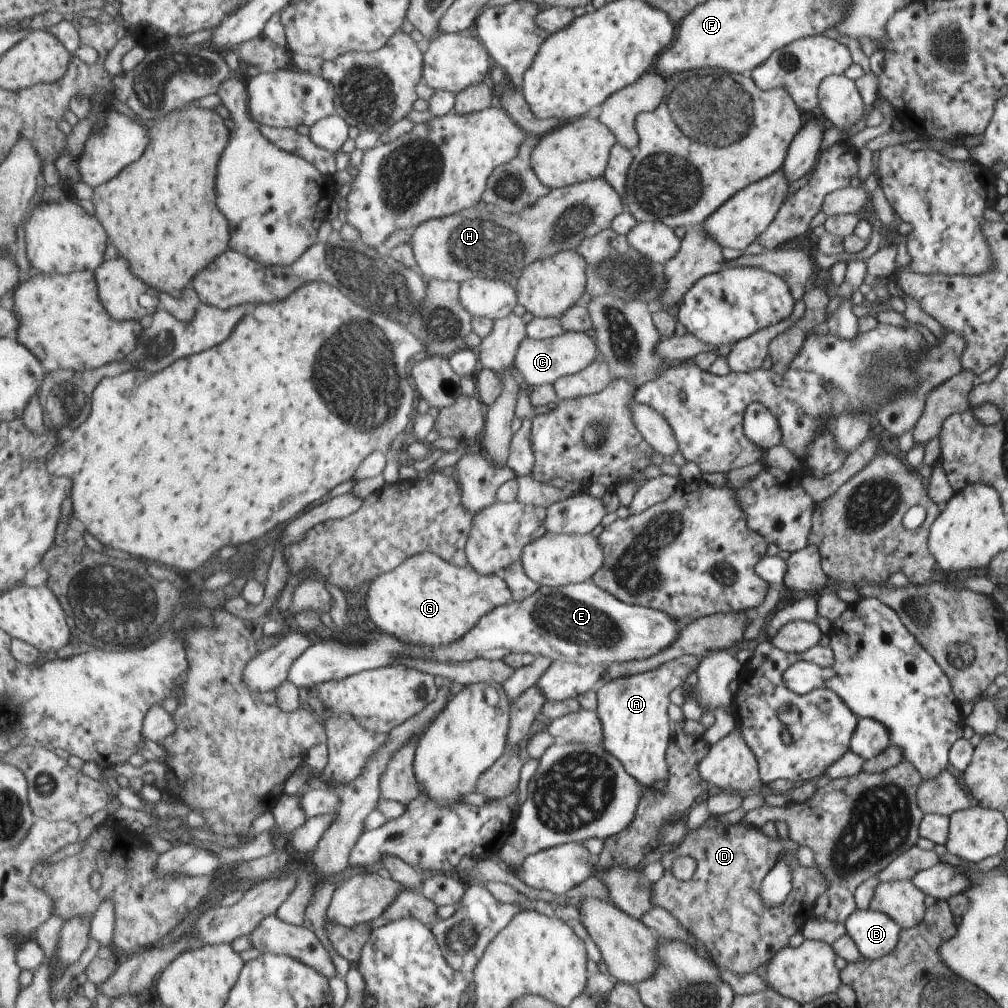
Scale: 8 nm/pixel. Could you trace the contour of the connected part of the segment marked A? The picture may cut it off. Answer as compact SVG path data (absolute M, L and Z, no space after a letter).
M684 655L668 660L654 670L635 675L622 676L608 682L602 682L597 688L597 711L603 722L602 745L614 758L618 758L623 766L644 788L654 786L660 780L668 778L667 749L670 748L670 720L668 720L668 696L680 686L690 672L697 672L698 660L694 655Z

